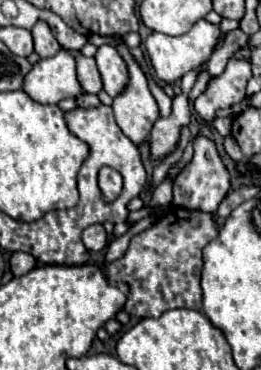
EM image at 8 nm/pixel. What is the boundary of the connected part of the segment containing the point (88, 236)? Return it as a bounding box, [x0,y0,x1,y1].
[82,224,108,252]

